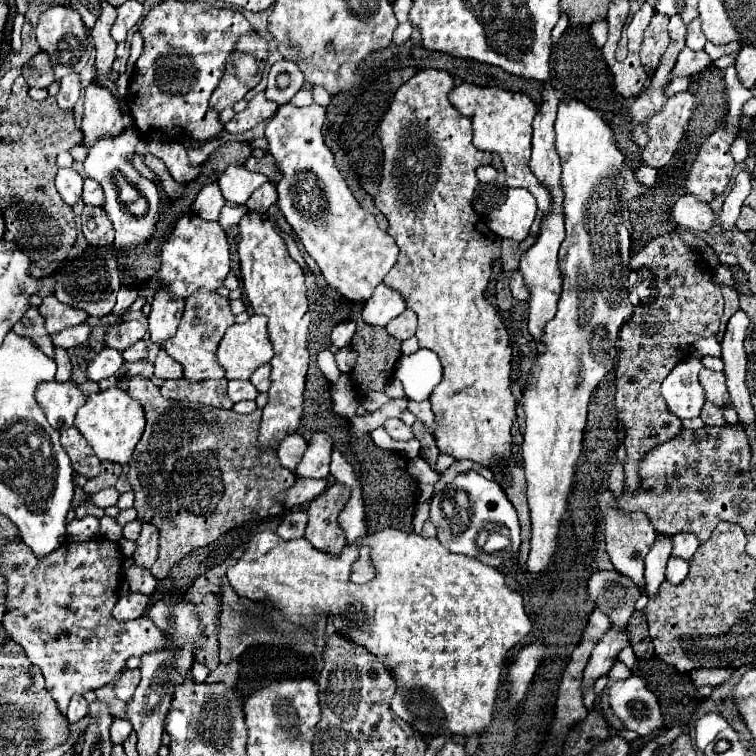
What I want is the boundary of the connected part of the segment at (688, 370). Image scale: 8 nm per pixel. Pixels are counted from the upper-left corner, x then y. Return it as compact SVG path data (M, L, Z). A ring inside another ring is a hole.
M690 356L682 360L662 382L662 396L666 400L666 406L680 420L698 416L702 404L706 402L704 390L698 382L700 370L702 362Z

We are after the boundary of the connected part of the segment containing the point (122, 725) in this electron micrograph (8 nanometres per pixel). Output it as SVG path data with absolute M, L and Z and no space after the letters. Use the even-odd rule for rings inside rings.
M116 718L110 726L110 738L112 738L112 744L122 744L132 732L132 724L128 720L120 720Z

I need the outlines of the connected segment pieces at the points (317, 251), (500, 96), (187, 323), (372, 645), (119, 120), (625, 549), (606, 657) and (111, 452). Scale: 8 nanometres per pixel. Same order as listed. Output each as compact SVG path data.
M284 104L278 108L278 112L268 120L266 124L266 140L268 140L268 150L276 160L276 166L282 172L282 180L278 182L278 206L280 212L284 214L286 222L294 228L298 234L300 242L304 244L306 252L314 258L314 262L320 266L326 282L340 292L344 298L352 302L366 302L372 290L384 280L384 276L390 272L390 268L398 260L398 246L394 238L380 230L376 224L376 218L368 214L358 200L352 196L346 180L338 172L334 164L334 156L330 148L324 144L322 138L322 124L324 124L324 114L326 108L318 104L310 104L304 108Z
M468 82L456 86L450 94L450 102L458 108L464 116L472 118L474 128L474 146L478 150L496 152L502 158L504 172L506 172L506 186L520 186L530 190L536 200L542 218L552 212L552 196L550 190L538 182L534 172L530 170L530 150L532 150L532 122L538 114L534 102L520 92L506 92L500 88L480 88Z
M196 290L192 296L186 298L186 308L178 326L178 332L164 340L164 350L182 364L184 378L188 380L206 380L206 378L224 378L224 368L216 362L216 346L224 336L226 328L234 324L234 314L230 310L228 298L210 292L210 290Z
M386 528L384 532L368 534L364 544L370 546L370 558L376 566L376 580L368 584L350 582L350 566L358 556L354 546L346 546L340 556L330 556L312 548L304 538L286 542L276 532L256 534L252 544L248 544L248 552L238 564L228 568L226 576L240 596L270 600L294 624L310 626L316 614L326 612L334 616L338 632L366 646L372 654L388 654L386 662L392 666L398 684L392 712L406 722L410 720L424 738L446 732L460 736L480 734L492 720L508 652L532 632L522 596L508 590L504 576L496 568L472 556L452 554L436 538Z
M90 82L84 88L84 114L80 130L84 132L86 148L90 148L100 136L116 136L130 126L134 126L132 116L122 114L120 102L112 96L110 88L98 82Z
M608 508L606 516L604 516L604 538L606 538L606 552L614 564L614 568L618 572L622 572L624 576L632 578L634 582L642 584L644 588L644 556L648 554L648 550L652 548L654 540L656 540L656 530L652 528L648 516L644 516L644 512L632 512L632 514L622 514L616 508Z
M612 628L606 632L606 636L596 644L596 648L592 650L592 656L584 668L584 678L582 678L582 694L588 692L588 688L598 680L602 678L610 668L612 664L616 662L616 656L618 652L630 644L630 638L626 632L618 634L614 632Z
M108 388L104 392L88 396L86 404L76 412L74 426L86 438L100 460L110 460L126 466L144 432L144 410L140 404L136 404L136 400L128 396L128 392L120 388Z

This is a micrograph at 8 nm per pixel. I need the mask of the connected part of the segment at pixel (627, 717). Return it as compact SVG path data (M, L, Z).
M630 676L626 680L614 680L608 686L610 708L624 728L648 736L662 726L662 714L656 696L646 688L644 680Z

